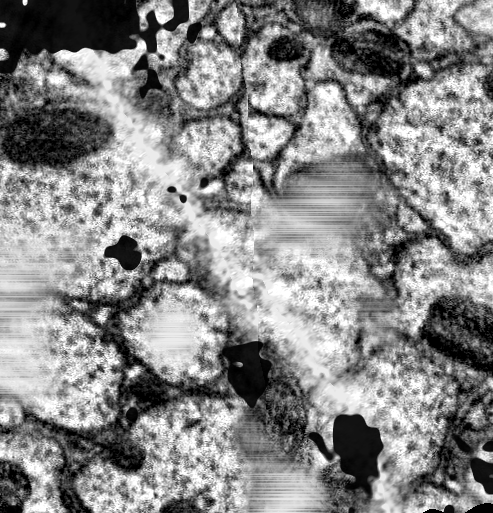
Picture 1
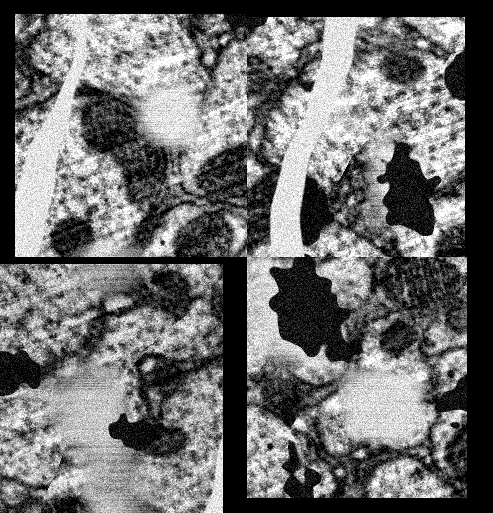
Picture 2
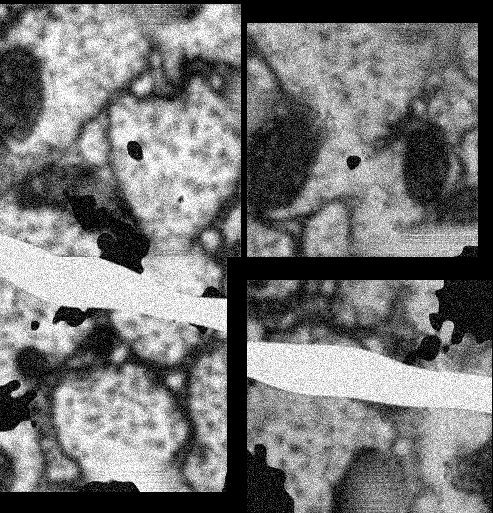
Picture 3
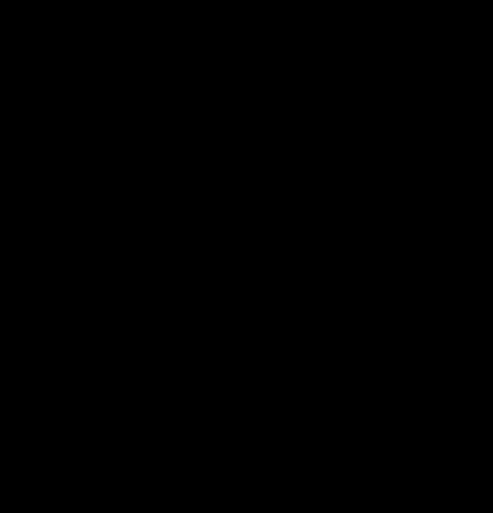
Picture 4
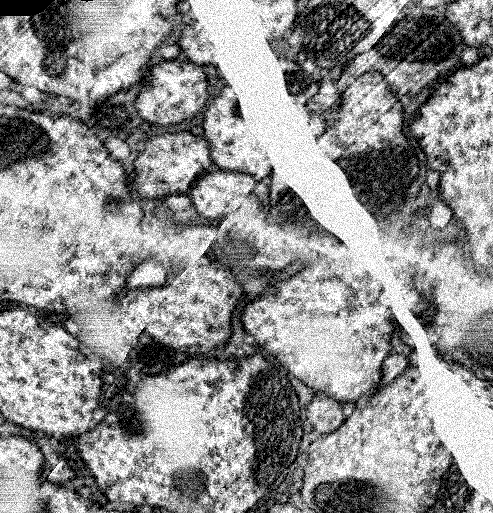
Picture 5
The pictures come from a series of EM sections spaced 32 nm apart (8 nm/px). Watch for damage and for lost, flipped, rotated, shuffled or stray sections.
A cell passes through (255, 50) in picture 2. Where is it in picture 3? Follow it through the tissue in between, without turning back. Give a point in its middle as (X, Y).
(456, 104)

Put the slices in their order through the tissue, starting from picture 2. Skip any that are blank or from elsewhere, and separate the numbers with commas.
2, 3, 1, 5

